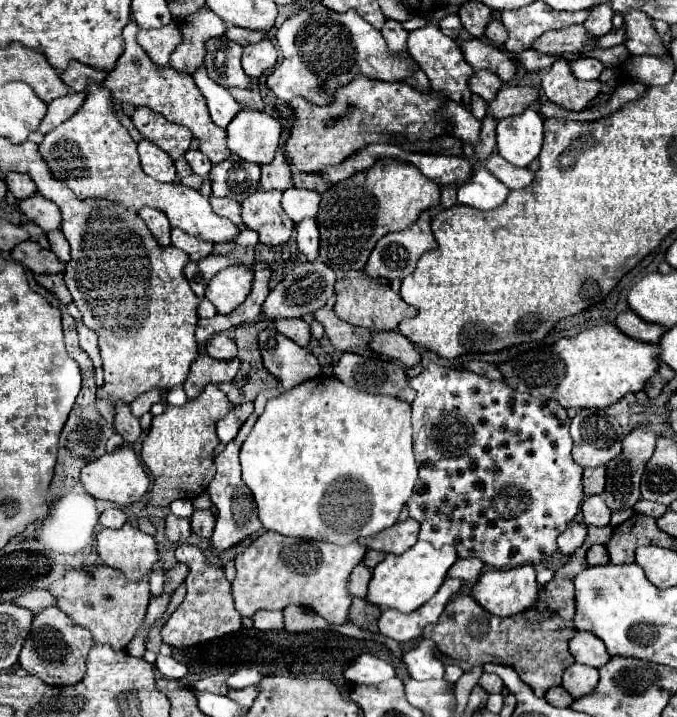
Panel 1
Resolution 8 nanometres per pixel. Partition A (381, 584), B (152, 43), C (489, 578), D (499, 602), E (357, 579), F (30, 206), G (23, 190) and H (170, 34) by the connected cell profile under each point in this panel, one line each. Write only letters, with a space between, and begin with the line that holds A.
A
B H
C D
E
F
G

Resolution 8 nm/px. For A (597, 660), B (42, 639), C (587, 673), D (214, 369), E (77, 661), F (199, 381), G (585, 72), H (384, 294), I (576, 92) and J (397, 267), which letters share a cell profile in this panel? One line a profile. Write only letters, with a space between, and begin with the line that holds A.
A
B E
C
D F
G
H
I
J

